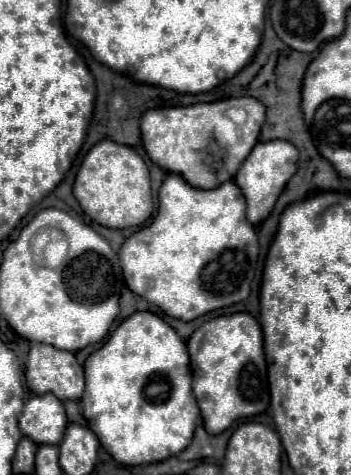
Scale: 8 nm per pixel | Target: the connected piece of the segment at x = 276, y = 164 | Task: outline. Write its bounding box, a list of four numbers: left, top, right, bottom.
[235,140,299,224]

